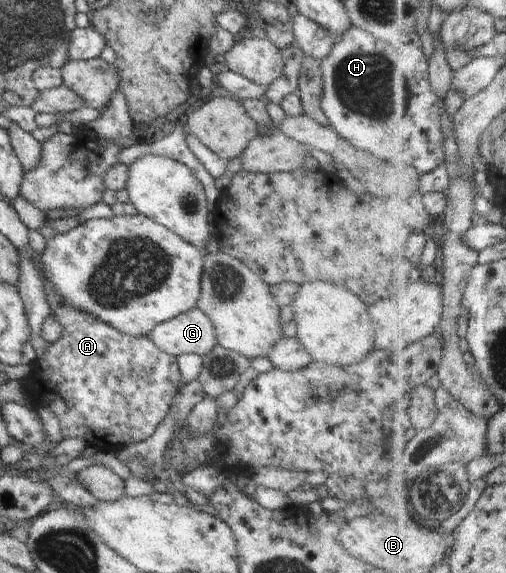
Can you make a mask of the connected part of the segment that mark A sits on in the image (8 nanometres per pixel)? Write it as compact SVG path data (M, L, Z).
M44 275L43 280L45 281L45 292L48 296L52 316L64 326L64 332L61 339L49 343L50 347L48 351L45 352L44 359L36 359L34 363L32 363L34 366L32 373L23 378L29 381L28 395L30 396L30 400L27 401L26 404L32 406L36 413L37 406L48 405L48 407L52 407L54 413L58 416L62 437L79 437L80 439L84 439L90 451L107 451L108 453L116 454L125 447L124 445L126 445L126 443L138 443L138 441L150 437L156 431L156 428L160 427L161 423L166 419L171 408L173 397L177 394L178 385L183 381L182 374L177 364L177 357L162 351L148 336L135 338L120 333L116 328L96 319L93 315L88 315L87 313L68 306L63 300L59 299L59 296L55 293L51 284L45 279Z

